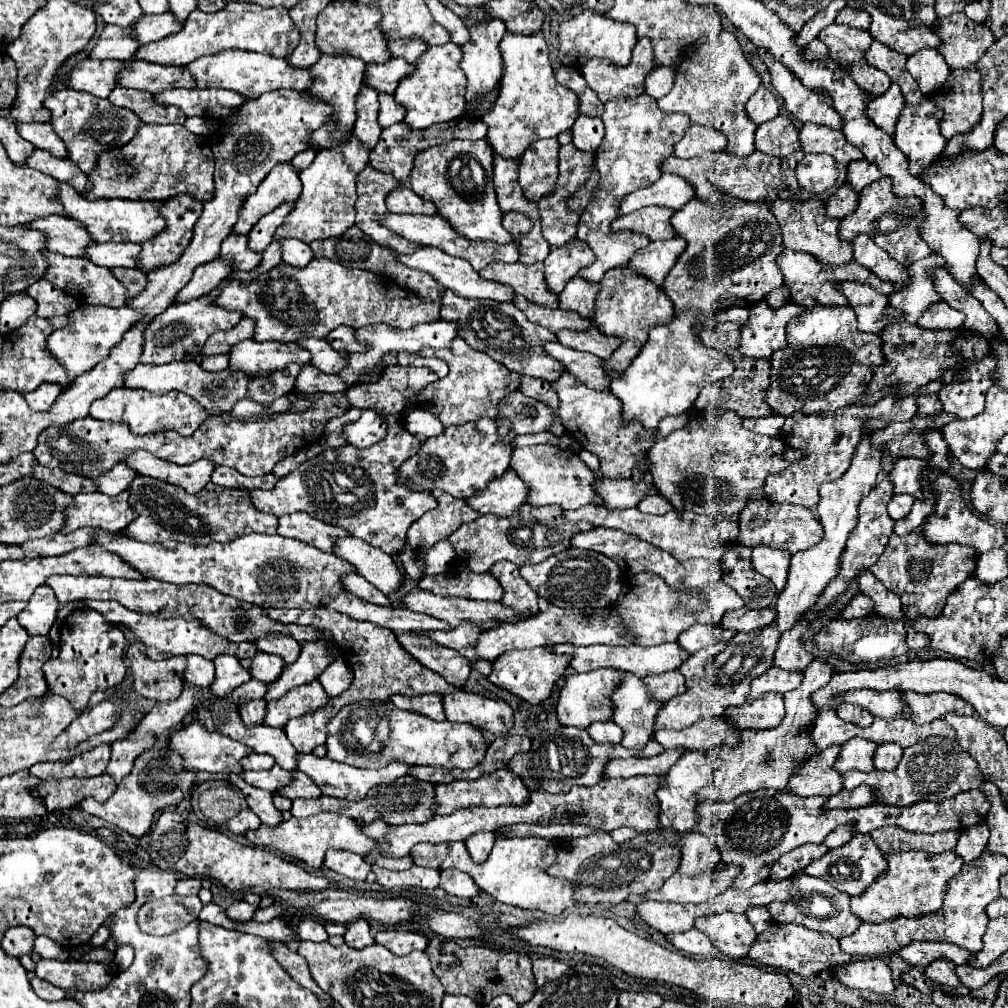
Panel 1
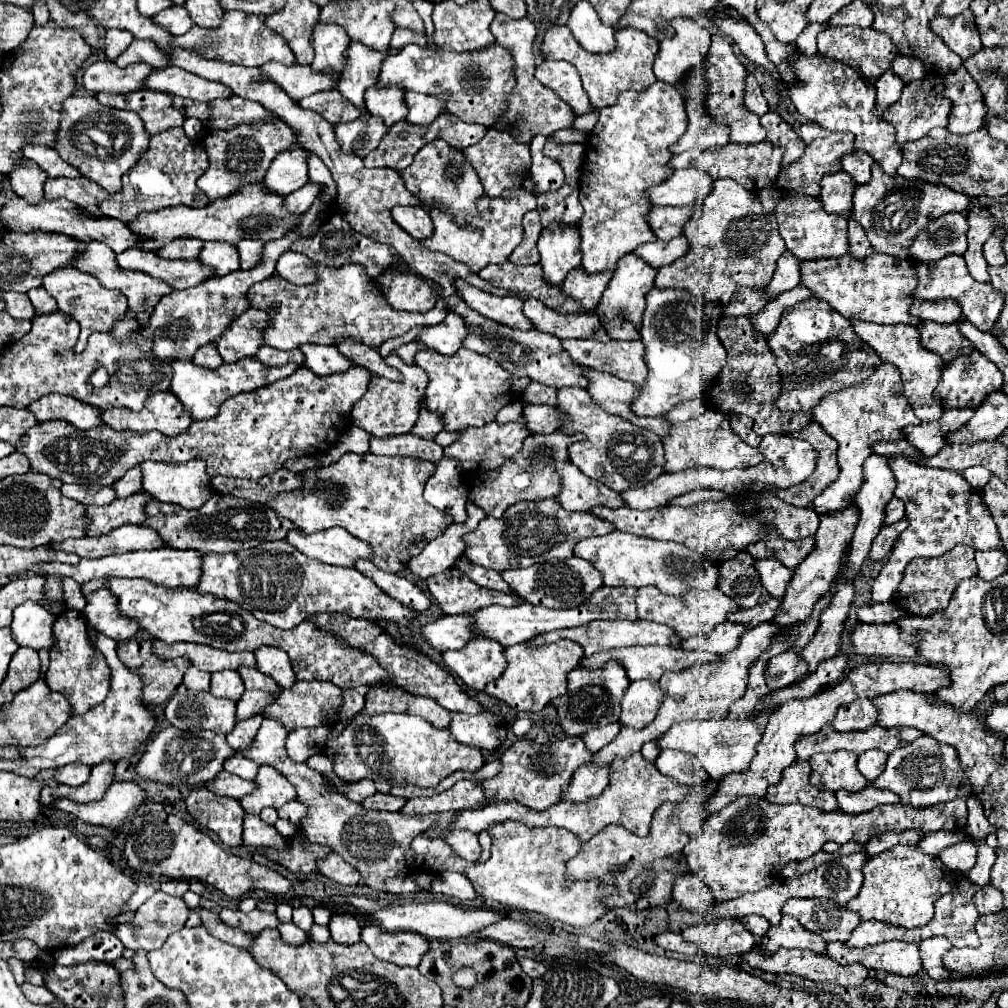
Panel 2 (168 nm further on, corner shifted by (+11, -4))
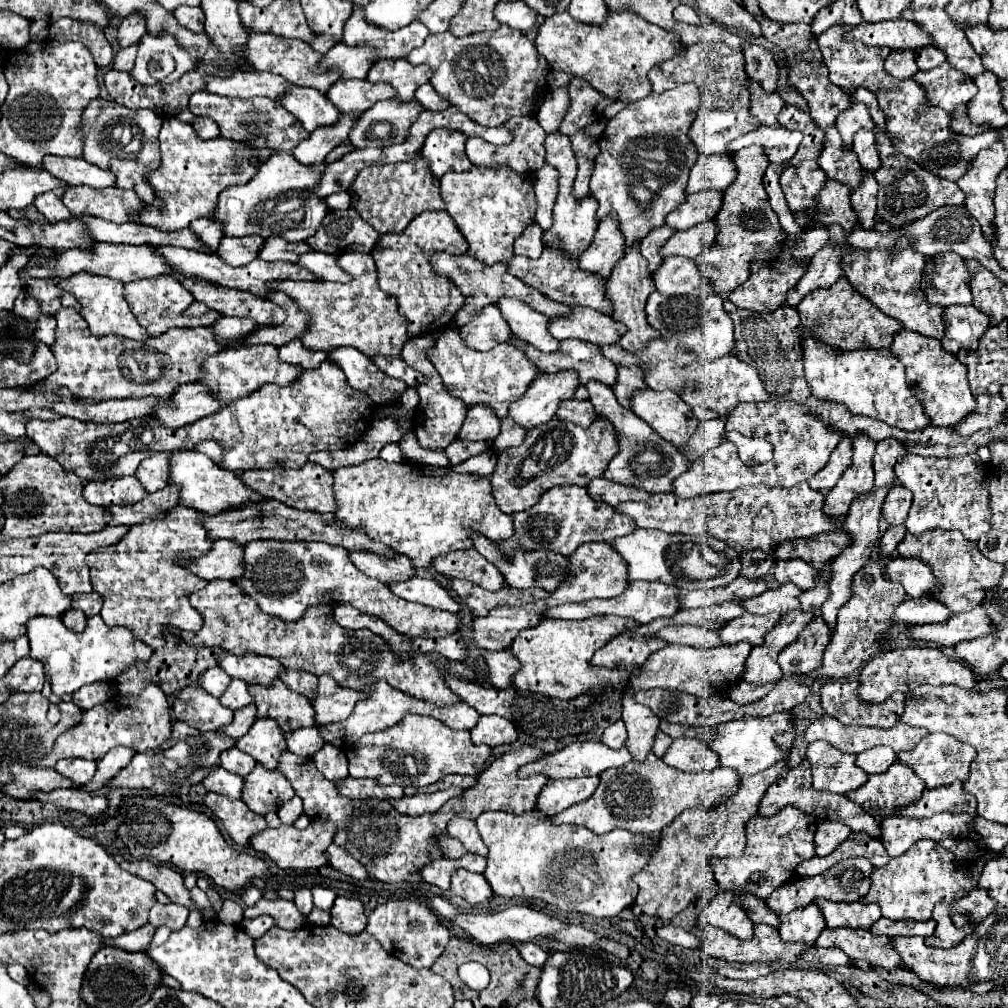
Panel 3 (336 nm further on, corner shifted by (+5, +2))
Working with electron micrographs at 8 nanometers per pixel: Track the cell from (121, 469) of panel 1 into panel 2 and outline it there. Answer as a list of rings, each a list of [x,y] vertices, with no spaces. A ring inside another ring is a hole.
[[[132,467],[124,475],[124,479],[116,481],[112,487],[118,493],[118,497],[130,497],[134,493],[140,493],[142,491],[142,469],[140,467]]]

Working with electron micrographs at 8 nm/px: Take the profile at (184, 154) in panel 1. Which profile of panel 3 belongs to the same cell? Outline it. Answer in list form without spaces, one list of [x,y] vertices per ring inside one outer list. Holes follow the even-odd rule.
[[[166,119],[160,131],[160,167],[150,173],[150,185],[156,199],[162,207],[146,205],[142,213],[134,213],[134,221],[140,225],[150,225],[162,231],[174,231],[188,227],[190,221],[210,215],[216,209],[218,195],[228,185],[246,183],[256,171],[258,165],[252,161],[252,151],[240,147],[236,141],[216,137],[200,139],[190,123],[180,119]]]

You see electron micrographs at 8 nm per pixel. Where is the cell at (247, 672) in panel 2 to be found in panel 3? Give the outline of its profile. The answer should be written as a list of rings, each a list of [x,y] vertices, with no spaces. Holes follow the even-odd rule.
[[[274,679],[270,687],[254,683],[248,685],[248,689],[256,701],[258,717],[278,719],[288,731],[314,725],[314,709],[310,701],[288,689],[284,681]]]

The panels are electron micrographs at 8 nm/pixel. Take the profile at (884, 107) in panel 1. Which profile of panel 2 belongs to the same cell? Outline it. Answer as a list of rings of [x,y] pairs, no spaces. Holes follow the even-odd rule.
[[[890,69],[876,79],[876,83],[874,83],[876,93],[878,93],[876,111],[880,111],[880,115],[886,111],[886,107],[890,107],[890,103],[894,103],[900,97],[900,91],[904,89],[904,85],[906,83]]]

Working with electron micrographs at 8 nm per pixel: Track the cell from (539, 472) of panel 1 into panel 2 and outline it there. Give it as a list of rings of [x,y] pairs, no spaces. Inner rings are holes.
[[[560,461],[558,473],[562,477],[562,493],[556,499],[566,511],[588,511],[598,505],[612,509],[624,507],[624,499],[620,497],[620,493],[586,477],[574,463]]]

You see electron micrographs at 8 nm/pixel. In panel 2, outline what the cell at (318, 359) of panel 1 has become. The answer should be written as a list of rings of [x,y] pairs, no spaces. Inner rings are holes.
[[[304,345],[300,349],[306,355],[304,365],[316,375],[344,373],[348,367],[354,367],[334,345]]]

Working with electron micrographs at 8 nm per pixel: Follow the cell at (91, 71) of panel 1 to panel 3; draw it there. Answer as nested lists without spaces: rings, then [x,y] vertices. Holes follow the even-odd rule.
[[[146,33],[142,37],[142,41],[138,43],[138,57],[134,63],[134,69],[130,71],[130,75],[142,83],[142,85],[156,85],[156,83],[174,83],[178,81],[182,75],[186,75],[188,71],[194,69],[194,51],[186,51],[182,47],[178,47],[178,43],[174,41],[174,37],[170,35],[150,35]]]

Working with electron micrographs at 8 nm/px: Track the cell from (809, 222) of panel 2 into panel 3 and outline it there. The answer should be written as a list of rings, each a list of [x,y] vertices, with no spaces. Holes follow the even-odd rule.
[[[826,181],[824,189],[816,195],[816,209],[810,213],[810,221],[822,227],[840,225],[846,235],[854,231],[858,225],[856,213],[850,205],[850,189],[844,185],[838,185],[838,181]]]

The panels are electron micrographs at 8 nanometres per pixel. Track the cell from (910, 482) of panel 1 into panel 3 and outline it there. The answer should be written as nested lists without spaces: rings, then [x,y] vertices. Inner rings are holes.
[[[976,453],[972,457],[956,459],[936,459],[906,455],[894,467],[898,483],[914,493],[912,507],[906,519],[910,533],[926,533],[930,529],[962,531],[970,541],[978,541],[984,533],[990,531],[990,505],[988,505],[988,473],[982,467]]]

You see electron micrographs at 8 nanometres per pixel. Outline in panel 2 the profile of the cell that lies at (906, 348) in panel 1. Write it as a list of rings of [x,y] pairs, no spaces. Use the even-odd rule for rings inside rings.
[[[924,321],[920,333],[924,347],[932,353],[938,353],[944,363],[950,363],[952,359],[960,355],[970,355],[974,351],[972,343],[960,331],[960,321],[954,321],[950,325]]]

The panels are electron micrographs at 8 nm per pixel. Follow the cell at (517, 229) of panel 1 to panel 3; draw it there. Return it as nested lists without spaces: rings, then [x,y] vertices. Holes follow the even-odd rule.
[[[472,167],[466,173],[446,173],[440,179],[440,193],[448,215],[468,241],[468,255],[486,263],[506,263],[512,259],[512,243],[534,221],[536,197],[530,175],[520,175],[508,167]]]

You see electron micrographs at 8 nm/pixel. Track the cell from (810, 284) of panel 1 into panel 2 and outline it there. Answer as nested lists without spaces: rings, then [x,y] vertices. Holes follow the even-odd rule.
[[[870,253],[864,261],[852,255],[838,259],[816,259],[802,263],[802,285],[806,285],[816,299],[824,299],[846,319],[862,319],[874,323],[904,323],[922,327],[922,321],[910,315],[912,293],[918,284],[916,265],[908,259],[898,259],[886,253]]]

